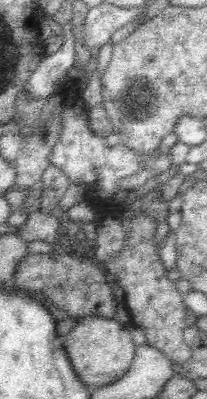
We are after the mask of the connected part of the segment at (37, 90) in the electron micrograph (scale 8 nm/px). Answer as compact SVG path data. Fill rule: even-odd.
M71 22L65 23L65 28L62 29L65 42L61 49L51 56L43 57L27 81L26 92L30 94L31 99L37 99L37 96L46 98L45 96L54 94L64 82L67 82L67 72L74 66L75 61L75 38L71 32Z

